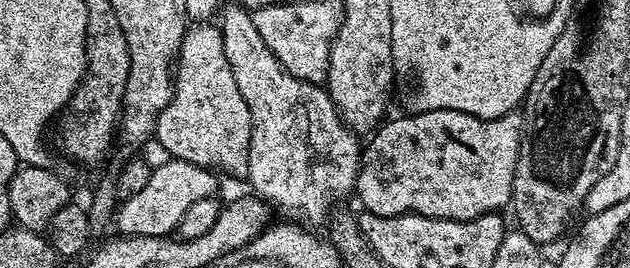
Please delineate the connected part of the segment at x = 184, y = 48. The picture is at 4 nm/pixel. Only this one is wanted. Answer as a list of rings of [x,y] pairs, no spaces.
[[[208,22],[189,27],[184,33],[184,41],[180,44],[180,53],[176,56],[172,100],[156,119],[155,143],[160,143],[173,160],[185,160],[203,168],[219,170],[221,173],[224,171],[228,176],[244,178],[248,175],[251,133],[250,110],[242,98],[242,93],[238,91],[238,82],[234,82],[230,62],[226,62],[226,46],[222,46],[219,27]]]

